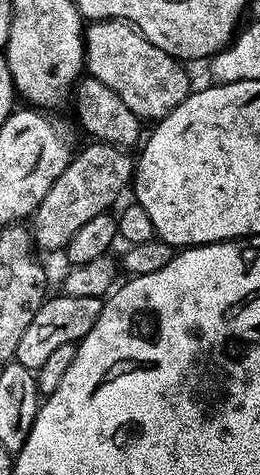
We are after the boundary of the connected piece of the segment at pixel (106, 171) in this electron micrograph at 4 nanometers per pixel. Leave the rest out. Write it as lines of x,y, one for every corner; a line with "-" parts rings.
96,141
76,152
73,160
59,173
55,185
47,189
47,197
31,216
31,234
36,250
64,252
65,247
75,237
75,232
91,217
109,211
112,203
121,195
121,190
130,186
133,178
135,159
126,148
116,147
110,143

